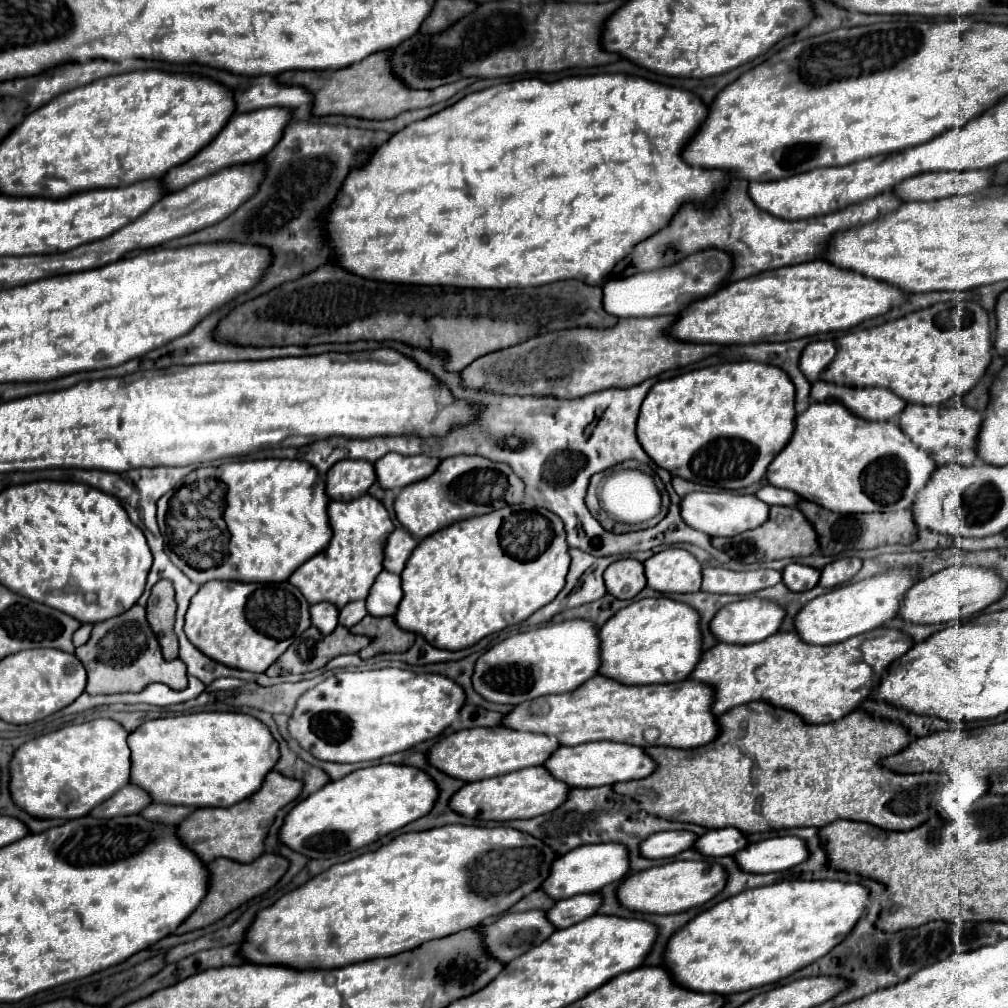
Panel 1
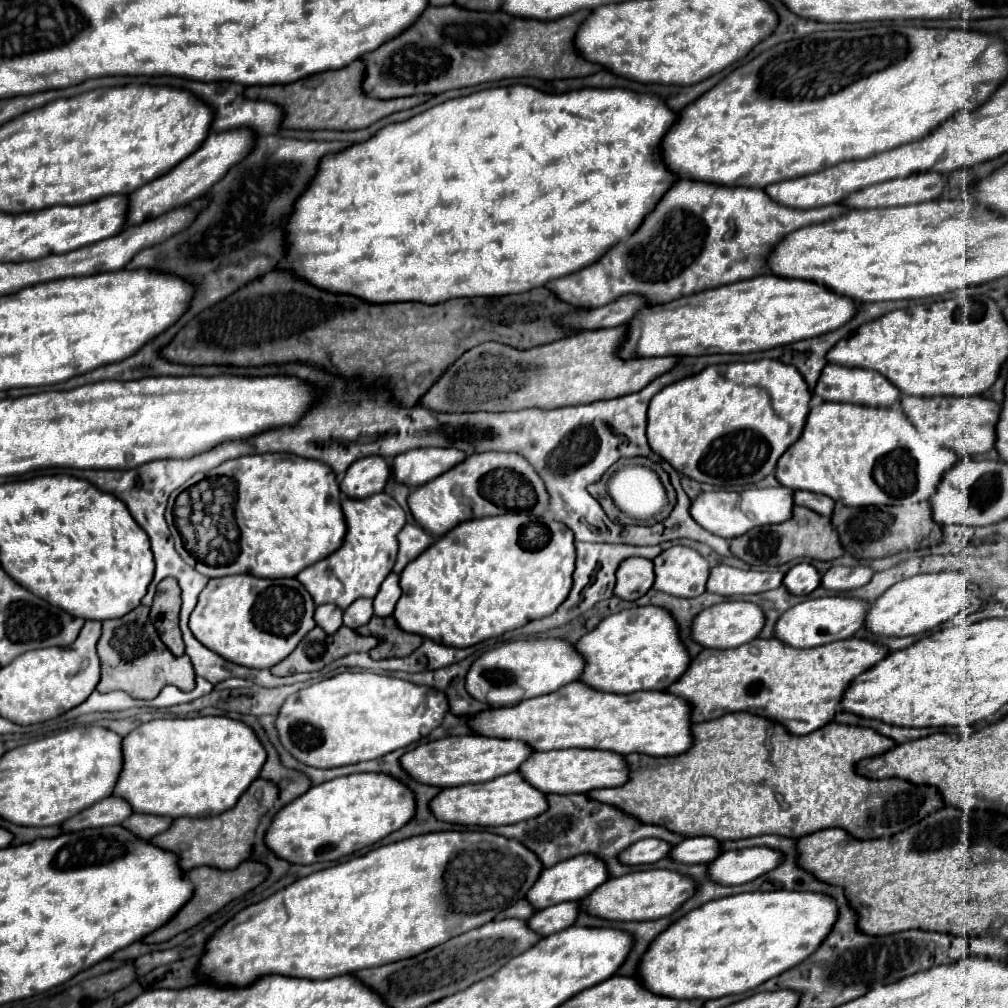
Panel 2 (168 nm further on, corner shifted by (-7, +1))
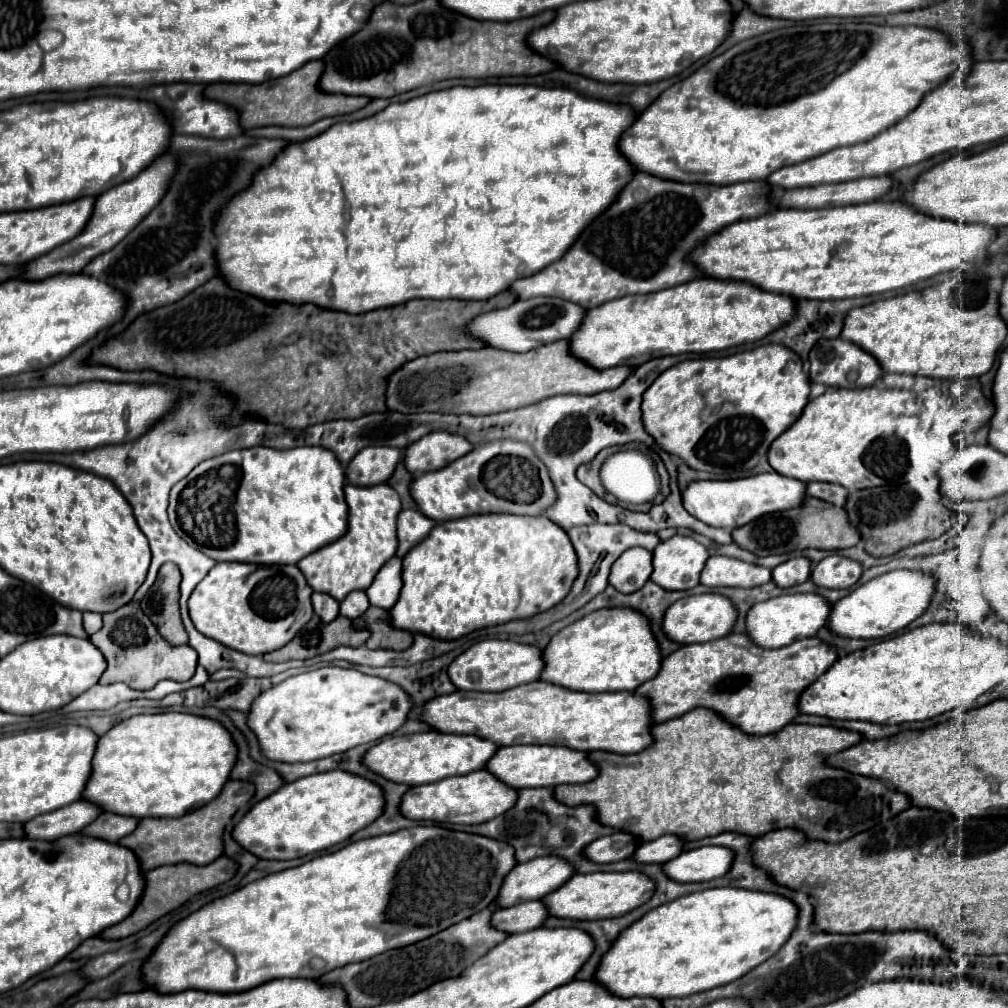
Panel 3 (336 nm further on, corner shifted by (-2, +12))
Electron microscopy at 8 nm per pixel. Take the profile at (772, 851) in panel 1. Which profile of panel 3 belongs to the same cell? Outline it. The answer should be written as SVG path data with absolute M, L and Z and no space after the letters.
M699 847L681 853L679 859L667 861L665 873L683 883L711 881L731 871L733 857L735 853L727 847Z

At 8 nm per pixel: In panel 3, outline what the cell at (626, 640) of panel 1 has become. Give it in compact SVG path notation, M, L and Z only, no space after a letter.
M605 607L567 625L551 639L551 643L547 645L547 671L543 671L543 681L573 691L635 691L639 685L643 685L643 681L659 673L661 661L663 655L645 613L627 607Z

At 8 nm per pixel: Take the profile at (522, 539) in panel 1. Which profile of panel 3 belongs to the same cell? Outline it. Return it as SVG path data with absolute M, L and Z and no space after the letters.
M513 513L469 515L437 523L431 533L403 557L403 589L393 605L391 619L399 629L427 633L439 639L459 639L475 629L483 629L511 619L531 617L557 605L577 577L577 557L573 545L557 523L545 515L527 517Z

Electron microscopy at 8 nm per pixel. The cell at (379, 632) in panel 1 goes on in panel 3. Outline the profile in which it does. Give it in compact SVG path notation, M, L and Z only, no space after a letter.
M369 607L367 613L363 613L359 619L353 621L357 629L371 631L371 637L367 639L367 647L371 649L407 649L413 643L413 633L397 629L389 617L387 611Z

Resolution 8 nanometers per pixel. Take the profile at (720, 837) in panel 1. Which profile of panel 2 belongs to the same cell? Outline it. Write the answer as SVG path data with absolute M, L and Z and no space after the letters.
M710 836L686 838L672 846L668 856L680 864L708 864L720 854L720 842Z

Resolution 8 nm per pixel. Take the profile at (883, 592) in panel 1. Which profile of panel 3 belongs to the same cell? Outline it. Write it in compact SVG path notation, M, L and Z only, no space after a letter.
M795 593L795 595L779 595L769 601L757 603L751 607L747 615L747 633L759 647L783 647L793 643L795 639L813 637L821 627L827 625L831 613L831 605L817 593Z

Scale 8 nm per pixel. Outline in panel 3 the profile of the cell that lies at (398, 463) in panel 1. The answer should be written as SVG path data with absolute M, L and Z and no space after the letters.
M429 433L419 441L411 443L403 449L403 463L411 475L421 475L427 471L435 471L447 467L455 459L467 455L473 445L453 433Z

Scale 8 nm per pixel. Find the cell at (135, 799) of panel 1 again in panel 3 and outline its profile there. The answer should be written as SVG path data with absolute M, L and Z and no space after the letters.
M79 799L75 803L69 803L61 809L57 809L57 811L51 811L51 813L31 819L29 823L25 823L25 831L27 831L27 837L53 841L55 837L83 831L101 813L103 811L99 805L95 805L87 799Z

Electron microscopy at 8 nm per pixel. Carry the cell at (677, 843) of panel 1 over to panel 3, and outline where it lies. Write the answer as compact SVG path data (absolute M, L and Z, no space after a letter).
M613 833L593 841L585 849L585 853L595 863L615 863L615 861L631 857L635 849L637 849L637 843L631 833Z

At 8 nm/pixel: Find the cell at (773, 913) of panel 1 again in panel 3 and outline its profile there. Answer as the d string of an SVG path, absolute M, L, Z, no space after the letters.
M717 887L661 905L627 927L603 957L595 979L621 997L687 997L741 979L791 937L799 907L777 893Z

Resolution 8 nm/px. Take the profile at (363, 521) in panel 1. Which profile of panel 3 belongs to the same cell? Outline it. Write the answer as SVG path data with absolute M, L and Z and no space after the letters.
M345 485L345 501L349 505L349 523L347 533L325 545L323 549L303 557L297 567L303 571L307 583L317 587L315 591L323 591L337 601L343 601L347 593L357 589L367 589L377 571L395 555L397 549L397 535L395 535L395 521L401 511L399 495L389 485L375 485L375 487L357 487Z

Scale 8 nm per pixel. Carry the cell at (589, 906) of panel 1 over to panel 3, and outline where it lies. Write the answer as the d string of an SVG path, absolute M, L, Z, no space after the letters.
M527 901L493 913L493 921L497 929L503 929L505 933L523 933L537 929L545 923L547 917L549 917L549 909L543 901Z

